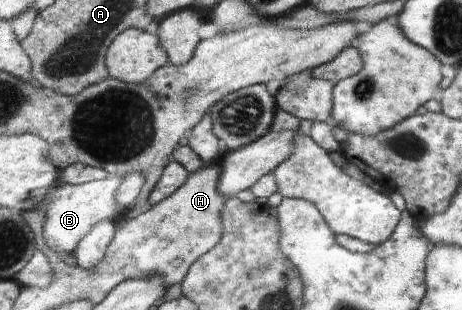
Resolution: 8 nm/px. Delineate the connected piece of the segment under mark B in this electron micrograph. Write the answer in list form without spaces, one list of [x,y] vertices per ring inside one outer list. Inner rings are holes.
[[[112,175],[111,177],[91,181],[82,185],[60,182],[59,186],[53,191],[50,191],[50,194],[46,195],[49,204],[47,204],[47,221],[44,227],[44,236],[49,247],[57,252],[73,252],[75,248],[78,248],[77,244],[81,244],[82,238],[85,237],[99,221],[119,221],[122,212],[116,201],[116,193],[122,184],[122,178],[123,176]]]

